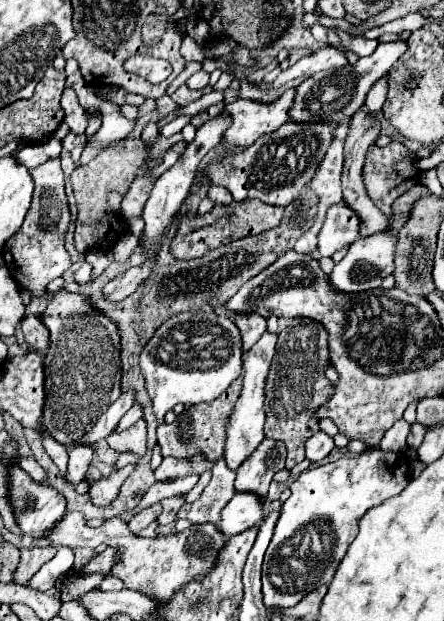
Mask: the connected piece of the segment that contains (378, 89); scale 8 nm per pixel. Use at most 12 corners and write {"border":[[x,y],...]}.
{"border":[[377,80],[365,106],[379,112],[387,98],[387,80]]}

